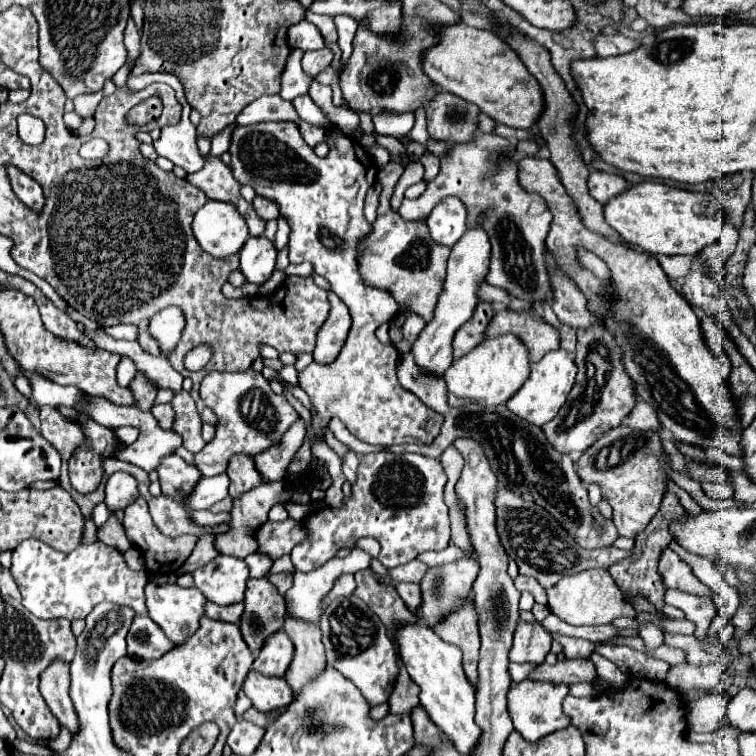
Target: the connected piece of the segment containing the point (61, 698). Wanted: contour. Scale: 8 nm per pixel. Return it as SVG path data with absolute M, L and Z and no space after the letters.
M53 661L43 673L39 691L47 701L51 713L71 733L77 731L77 715L69 697L69 665L67 661Z

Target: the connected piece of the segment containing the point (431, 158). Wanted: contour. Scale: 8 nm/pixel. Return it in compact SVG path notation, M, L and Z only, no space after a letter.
M423 154L420 158L420 162L424 167L424 177L425 181L431 181L438 175L440 171L440 158L434 156L433 154Z

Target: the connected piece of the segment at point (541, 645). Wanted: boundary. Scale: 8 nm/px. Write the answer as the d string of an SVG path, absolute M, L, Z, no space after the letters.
M519 621L513 637L513 647L509 651L509 661L543 663L545 655L551 651L551 641L551 635L543 631L543 625L539 621Z

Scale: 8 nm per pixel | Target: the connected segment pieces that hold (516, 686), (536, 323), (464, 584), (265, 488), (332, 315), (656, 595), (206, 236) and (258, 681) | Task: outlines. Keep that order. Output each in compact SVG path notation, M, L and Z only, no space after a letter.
M519 681L519 683L511 683L509 689L509 715L511 721L515 725L515 729L527 739L527 741L539 741L541 737L565 729L571 725L571 719L565 717L561 703L563 699L569 695L569 685L555 685L555 683L547 683L547 681Z
M499 311L487 329L487 337L497 337L503 333L517 335L527 345L531 361L539 361L547 351L559 349L561 345L559 331L547 321L535 319L531 311Z
M461 559L449 565L439 565L427 569L421 591L423 603L417 611L419 617L425 617L429 625L443 619L451 609L459 607L463 597L471 593L471 585L479 573L479 563L475 559Z
M275 481L269 485L259 485L255 489L251 489L249 493L243 493L243 497L233 501L233 511L231 511L231 521L229 521L229 529L227 533L221 533L215 539L215 547L223 553L223 555L233 555L237 559L245 559L251 553L257 553L255 549L255 537L251 537L251 529L255 529L255 525L261 525L263 521L267 521L267 513L273 505L289 501L291 499L291 485L287 481Z
M327 291L327 297L329 297L331 309L329 309L325 325L321 325L319 329L319 339L315 343L313 357L317 363L331 363L339 355L347 339L347 331L351 327L347 305L333 291Z
M667 491L665 497L663 497L663 501L661 501L659 513L657 513L657 515L651 519L651 523L637 535L635 547L633 547L633 555L609 567L611 577L615 577L615 583L619 585L619 589L623 591L623 595L625 595L627 601L631 601L633 597L639 597L639 595L641 595L641 597L645 597L645 599L657 609L657 613L663 611L663 605L665 605L665 603L663 603L665 585L663 585L663 579L661 579L659 573L657 573L657 561L659 561L659 553L663 553L663 547L673 541L673 535L671 535L671 531L669 531L669 523L671 523L673 519L683 517L683 515L685 515L685 509L681 507L677 495L673 495L673 493Z
M209 199L193 217L193 235L209 255L227 257L243 247L249 229L235 205Z
M249 671L243 691L253 701L253 707L263 713L285 709L293 701L291 687L283 677L265 677L257 671Z

